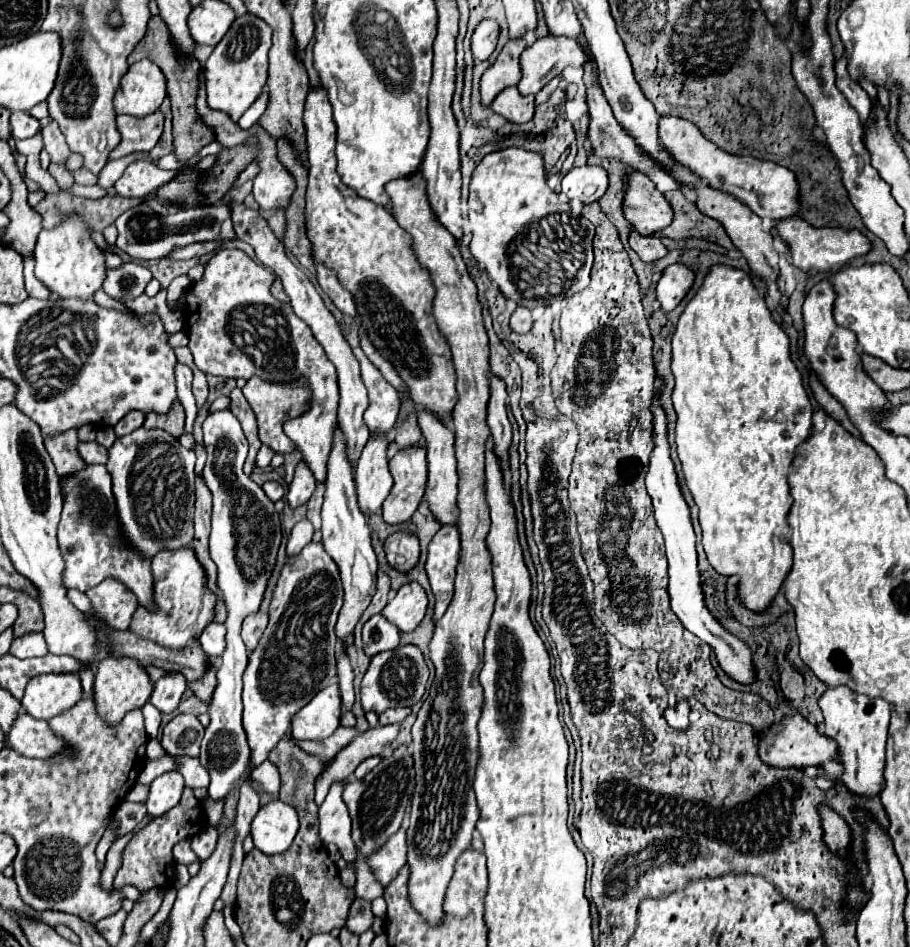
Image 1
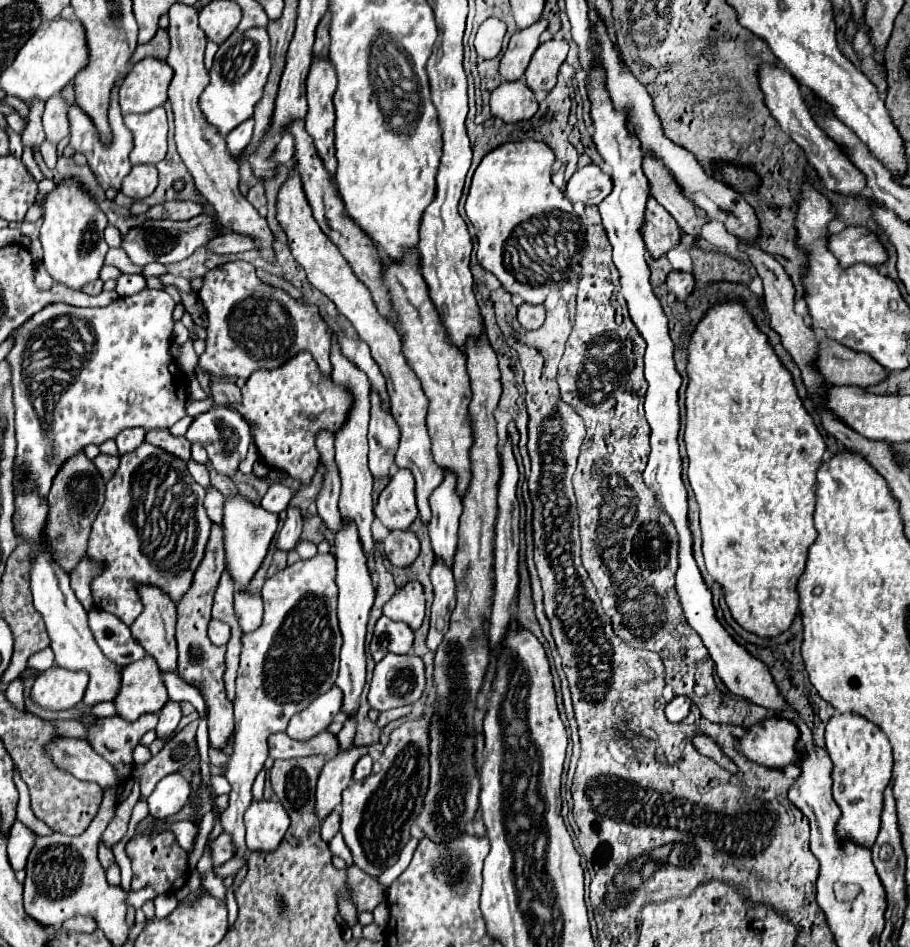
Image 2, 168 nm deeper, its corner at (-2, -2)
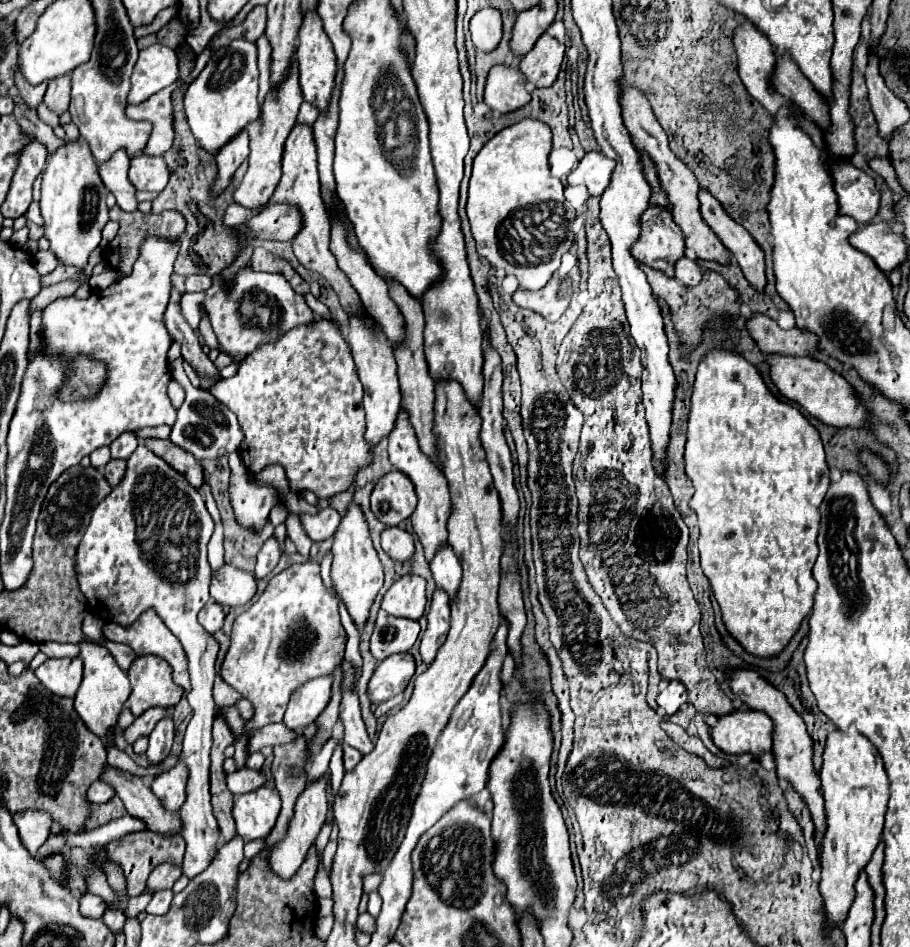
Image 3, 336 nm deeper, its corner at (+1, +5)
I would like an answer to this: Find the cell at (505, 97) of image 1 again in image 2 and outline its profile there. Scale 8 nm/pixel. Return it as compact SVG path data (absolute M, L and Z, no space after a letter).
M521 81L501 83L491 93L491 113L505 123L527 121L537 113L535 93Z

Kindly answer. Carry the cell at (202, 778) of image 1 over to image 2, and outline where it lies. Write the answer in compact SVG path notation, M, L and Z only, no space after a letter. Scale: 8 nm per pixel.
M211 775L209 777L209 787L213 789L215 795L223 795L223 793L229 793L231 787L227 783L227 779L223 775Z

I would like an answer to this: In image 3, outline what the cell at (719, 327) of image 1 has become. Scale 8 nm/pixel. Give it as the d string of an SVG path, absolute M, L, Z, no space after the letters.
M714 350L714 352L706 354L706 358L700 362L698 372L696 372L696 382L692 388L692 406L690 406L690 418L688 418L688 440L686 440L684 460L686 460L686 474L696 488L690 506L698 514L698 524L700 524L700 538L698 538L700 564L702 564L704 574L710 580L716 602L720 604L722 622L724 622L726 630L732 634L732 638L738 640L740 646L748 654L758 656L758 658L776 658L790 644L792 636L800 630L802 620L810 614L812 604L814 604L814 592L817 590L817 582L812 576L812 566L818 558L816 538L818 538L818 530L820 530L820 504L830 486L830 474L828 474L828 464L824 460L824 448L822 448L820 434L800 414L800 410L796 406L770 394L770 390L762 382L762 376L758 374L758 370L752 364L748 364L740 354L726 352L726 350Z

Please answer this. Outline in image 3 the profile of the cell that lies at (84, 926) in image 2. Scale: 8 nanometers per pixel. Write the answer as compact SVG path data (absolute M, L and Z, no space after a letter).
M84 894L80 898L80 912L84 912L84 916L88 918L102 918L102 914L106 912L106 902L100 900L100 896Z

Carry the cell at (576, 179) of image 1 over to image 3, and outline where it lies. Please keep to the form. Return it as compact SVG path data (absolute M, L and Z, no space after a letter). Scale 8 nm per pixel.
M586 152L578 168L568 176L568 184L584 184L590 196L602 196L608 188L612 168L612 160L608 160L602 152Z

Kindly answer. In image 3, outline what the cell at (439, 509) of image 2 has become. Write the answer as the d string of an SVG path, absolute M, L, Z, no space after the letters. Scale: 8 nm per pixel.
M452 548L440 550L436 554L436 560L432 560L430 570L434 574L436 586L450 596L450 602L454 602L462 582L462 566L460 566L460 560L454 556Z

